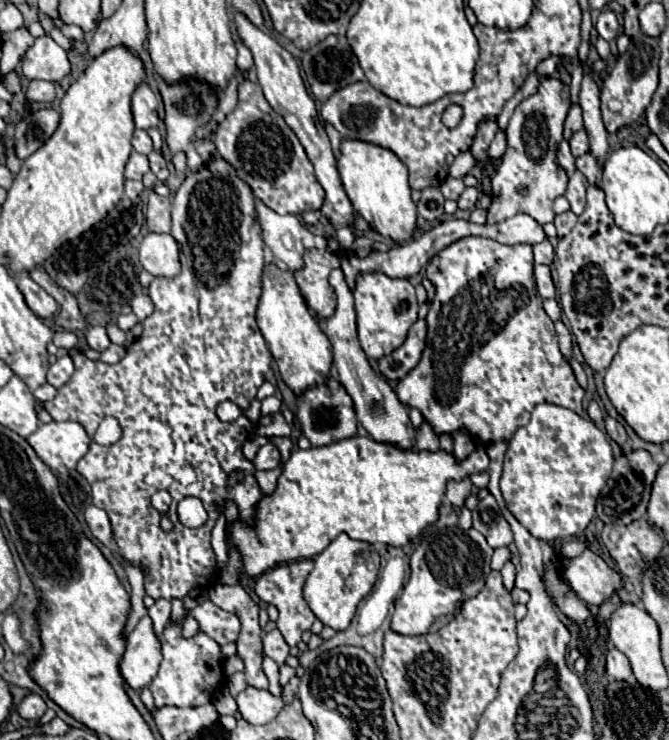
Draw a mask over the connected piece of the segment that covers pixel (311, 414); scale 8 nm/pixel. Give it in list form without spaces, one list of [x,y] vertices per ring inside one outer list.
[[[332,377],[326,383],[308,387],[302,395],[298,395],[296,417],[302,425],[302,433],[310,439],[312,447],[324,447],[324,445],[332,445],[336,441],[350,439],[358,431],[354,403],[352,403],[350,395],[346,393],[346,389],[340,383],[336,383],[336,379],[332,379]]]

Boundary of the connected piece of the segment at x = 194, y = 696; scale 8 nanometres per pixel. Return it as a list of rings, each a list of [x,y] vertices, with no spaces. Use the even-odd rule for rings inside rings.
[[[172,599],[172,617],[170,625],[166,625],[164,633],[160,635],[162,645],[162,663],[156,677],[150,683],[150,691],[154,697],[156,707],[174,705],[174,707],[196,707],[204,705],[212,699],[216,685],[224,679],[224,659],[220,655],[220,645],[208,639],[208,635],[198,633],[192,639],[182,639],[180,629],[184,621],[184,605],[180,599]],[[208,691],[208,695],[206,695]]]

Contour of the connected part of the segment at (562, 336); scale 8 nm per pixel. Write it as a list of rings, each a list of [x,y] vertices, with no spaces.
[[[562,321],[556,323],[556,333],[558,333],[558,339],[560,339],[560,351],[570,361],[572,355],[574,355],[572,353],[572,335],[570,335],[570,331],[566,329],[566,325]]]

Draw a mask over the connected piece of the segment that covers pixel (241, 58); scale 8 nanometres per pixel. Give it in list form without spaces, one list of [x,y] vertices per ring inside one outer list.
[[[234,33],[234,43],[236,43],[236,49],[238,49],[238,69],[240,71],[248,71],[254,65],[252,53],[250,53],[250,49],[242,43],[242,39],[236,33]]]

